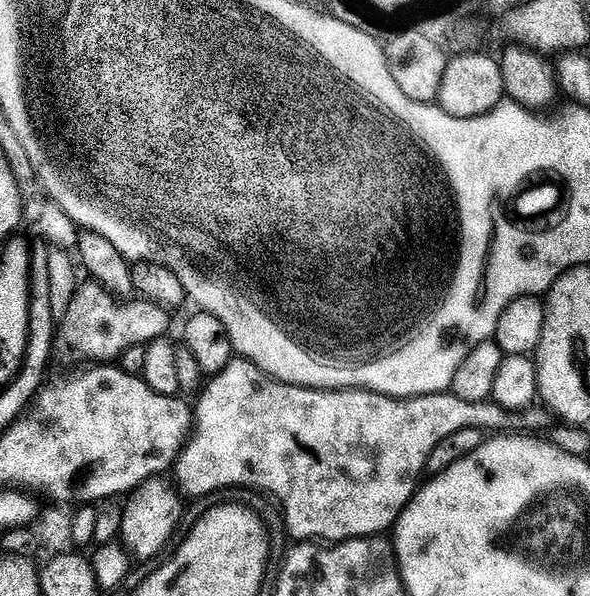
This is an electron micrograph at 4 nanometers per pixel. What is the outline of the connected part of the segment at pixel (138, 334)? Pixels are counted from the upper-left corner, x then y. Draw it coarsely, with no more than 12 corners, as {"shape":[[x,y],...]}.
{"shape":[[82,283],[59,344],[109,366],[164,337],[170,314],[144,298]]}

